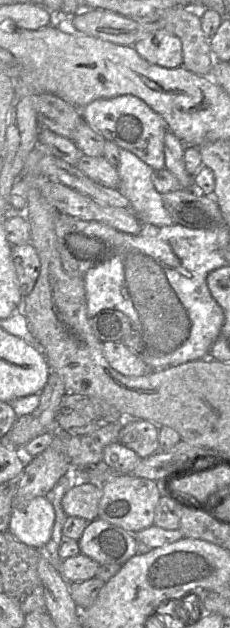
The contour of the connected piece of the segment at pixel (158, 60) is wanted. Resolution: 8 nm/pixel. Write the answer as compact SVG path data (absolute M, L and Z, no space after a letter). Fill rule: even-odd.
M165 29L144 36L133 47L142 58L152 64L169 69L183 65L181 40Z

